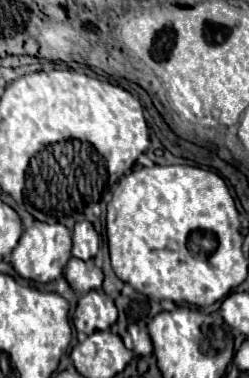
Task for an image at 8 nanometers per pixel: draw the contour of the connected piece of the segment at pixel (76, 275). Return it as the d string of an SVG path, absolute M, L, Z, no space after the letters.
M71 257L65 267L65 279L71 285L71 289L81 295L81 293L101 287L103 271L91 261L81 261L77 257Z

